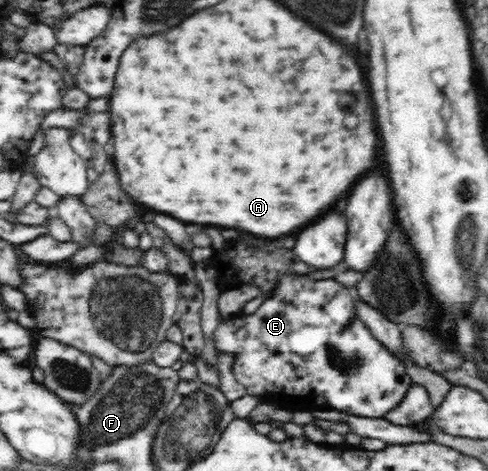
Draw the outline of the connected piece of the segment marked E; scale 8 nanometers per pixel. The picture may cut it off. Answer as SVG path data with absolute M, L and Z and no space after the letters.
M283 275L277 293L252 314L238 314L220 322L213 333L216 351L233 353L233 374L247 390L263 403L296 411L321 410L324 407L365 418L383 418L397 407L414 384L403 362L385 347L356 316L360 296L333 278L307 281L303 275Z

